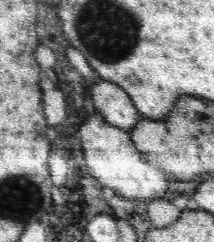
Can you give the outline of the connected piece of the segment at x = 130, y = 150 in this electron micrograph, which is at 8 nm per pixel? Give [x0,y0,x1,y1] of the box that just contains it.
[79,112,169,205]

